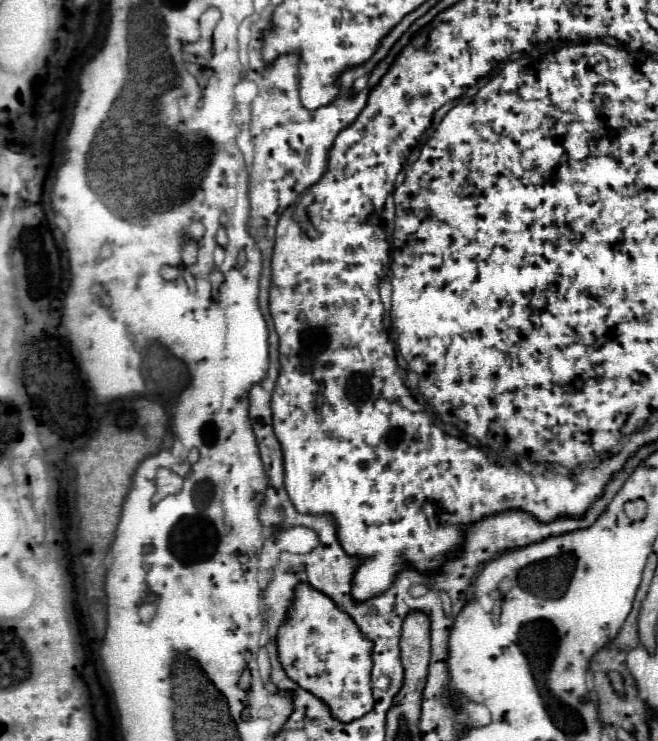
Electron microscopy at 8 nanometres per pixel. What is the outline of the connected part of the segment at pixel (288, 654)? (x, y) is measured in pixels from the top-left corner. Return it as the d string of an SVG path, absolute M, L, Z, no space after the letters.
M309 584L297 586L295 600L289 608L289 620L277 632L277 648L287 676L325 700L337 720L349 722L373 708L369 640L357 632L357 624L353 624L333 600L321 596L321 592L313 592Z

